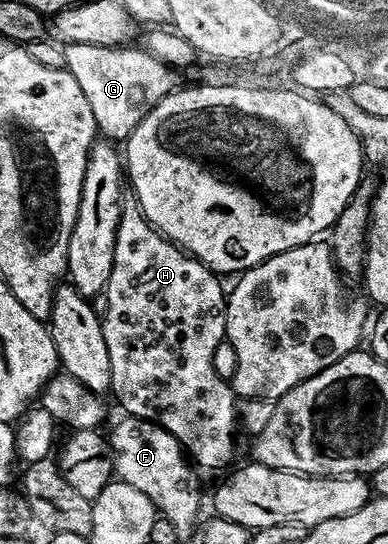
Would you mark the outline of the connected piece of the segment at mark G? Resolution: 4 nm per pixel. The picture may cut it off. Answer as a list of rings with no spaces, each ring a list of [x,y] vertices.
[[[66,44],[66,68],[79,82],[79,90],[87,97],[91,114],[95,114],[98,133],[106,141],[124,142],[139,126],[142,118],[155,107],[168,92],[178,87],[174,69],[164,64],[157,56],[146,52],[144,47],[87,46]]]

